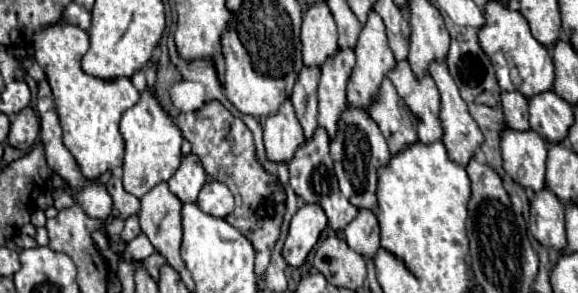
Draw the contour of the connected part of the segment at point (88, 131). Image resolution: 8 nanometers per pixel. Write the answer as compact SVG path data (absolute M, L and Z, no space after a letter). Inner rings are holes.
M57 21L43 27L33 35L33 61L39 63L53 91L55 109L63 127L65 147L73 153L81 171L89 179L97 179L105 171L123 165L123 137L119 131L119 121L125 109L137 103L139 91L133 87L131 79L97 79L81 69L81 57L87 53L89 35L77 25Z

